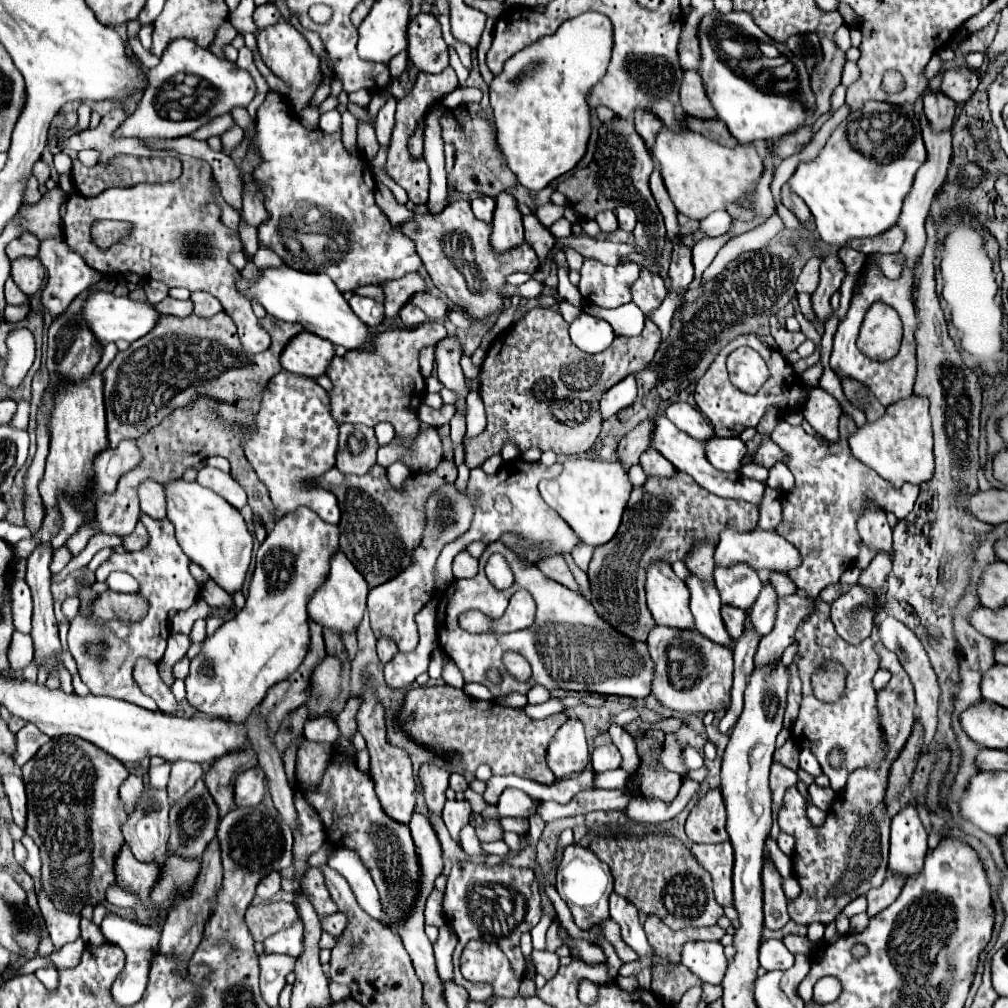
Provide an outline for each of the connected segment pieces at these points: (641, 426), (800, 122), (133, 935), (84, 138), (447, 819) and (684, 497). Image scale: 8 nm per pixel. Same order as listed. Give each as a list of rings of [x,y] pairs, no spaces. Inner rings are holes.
[[[648,417],[642,423],[638,423],[618,445],[618,459],[624,463],[626,469],[638,463],[640,453],[644,453],[650,447],[650,437],[654,431],[654,419]]]
[[[731,12],[720,17],[708,15],[700,23],[700,47],[702,47],[702,67],[700,75],[704,79],[704,85],[708,89],[710,101],[718,113],[718,119],[724,121],[730,129],[730,133],[740,143],[752,143],[756,139],[774,139],[782,137],[786,133],[792,133],[800,127],[804,127],[804,121],[808,115],[812,117],[816,111],[816,99],[814,91],[810,87],[810,73],[806,71],[804,63],[796,57],[783,43],[773,41],[760,29],[748,13]],[[720,23],[734,25],[749,37],[758,42],[771,43],[778,51],[788,57],[786,67],[780,69],[762,69],[760,73],[752,75],[746,69],[738,67],[738,61],[734,61],[730,55],[724,55],[720,49]]]
[[[108,915],[102,923],[100,923],[102,935],[118,945],[124,953],[126,953],[126,967],[124,971],[118,975],[118,979],[114,981],[112,987],[112,997],[118,1005],[134,1005],[136,1001],[140,1001],[146,983],[148,983],[148,973],[150,973],[150,965],[152,965],[152,957],[158,949],[158,941],[160,941],[160,931],[156,927],[146,927],[146,925],[138,925],[132,921],[126,921],[118,915]]]
[[[116,107],[108,115],[104,115],[96,129],[86,129],[76,135],[70,135],[66,147],[72,151],[82,151],[82,149],[98,151],[100,153],[98,165],[106,165],[118,153],[146,155],[146,157],[168,155],[168,153],[160,153],[160,151],[150,151],[140,139],[112,139],[112,133],[126,117],[128,117],[128,113],[122,107]]]
[[[456,799],[456,801],[448,801],[444,805],[444,811],[442,811],[442,817],[444,817],[444,823],[452,835],[452,839],[456,843],[460,843],[460,829],[464,825],[468,825],[470,821],[470,813],[472,813],[472,807],[466,799]]]
[[[676,471],[670,479],[648,477],[644,485],[634,487],[628,507],[624,511],[618,533],[604,545],[594,549],[588,577],[596,613],[606,619],[620,633],[646,641],[650,629],[656,625],[644,597],[644,581],[648,565],[656,561],[682,561],[694,543],[706,541],[716,545],[726,527],[736,531],[752,531],[758,525],[758,507],[746,501],[732,501],[710,495],[698,487],[690,475]]]

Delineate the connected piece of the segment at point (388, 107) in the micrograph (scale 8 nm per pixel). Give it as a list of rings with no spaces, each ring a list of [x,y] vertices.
[[[390,97],[386,101],[386,105],[380,109],[378,119],[376,119],[376,125],[374,125],[378,143],[384,149],[390,147],[390,137],[392,137],[392,129],[394,129],[394,113],[396,113],[396,99]]]

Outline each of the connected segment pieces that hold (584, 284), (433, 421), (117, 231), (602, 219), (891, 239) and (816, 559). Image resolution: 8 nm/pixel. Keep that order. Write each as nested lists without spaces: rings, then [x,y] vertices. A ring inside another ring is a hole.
[[[586,259],[580,271],[578,289],[584,301],[598,305],[598,307],[620,307],[630,303],[630,285],[640,275],[638,263],[624,263],[624,265],[602,265],[596,259]]]
[[[422,403],[418,408],[418,418],[428,426],[439,428],[445,424],[449,424],[455,411],[454,404],[444,404],[440,409],[436,410]]]
[[[94,221],[92,225],[92,243],[100,249],[110,249],[118,241],[130,235],[132,225],[126,221]]]
[[[602,211],[596,215],[596,223],[600,225],[602,233],[614,233],[618,229],[618,221],[614,211]]]
[[[896,225],[896,227],[892,227],[890,231],[886,231],[878,237],[854,239],[854,241],[848,243],[848,247],[858,249],[864,255],[870,255],[870,253],[898,253],[902,249],[904,239],[906,239],[906,233]]]
[[[842,409],[840,415],[840,437],[836,443],[820,437],[808,435],[802,427],[794,427],[788,423],[778,423],[772,431],[772,441],[788,453],[788,469],[796,477],[796,487],[782,499],[782,523],[776,531],[798,547],[802,555],[802,567],[794,569],[788,577],[804,589],[808,597],[818,597],[818,593],[832,583],[840,581],[840,575],[856,561],[860,535],[856,529],[856,521],[864,511],[866,501],[876,501],[876,507],[884,513],[894,513],[898,519],[904,519],[918,497],[918,487],[906,483],[902,489],[890,487],[876,471],[864,467],[858,461],[850,447],[848,437],[856,431],[854,419]]]

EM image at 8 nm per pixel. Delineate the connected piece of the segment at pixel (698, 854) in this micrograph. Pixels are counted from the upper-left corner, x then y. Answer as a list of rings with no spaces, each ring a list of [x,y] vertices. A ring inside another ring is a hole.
[[[730,841],[718,845],[692,845],[696,861],[710,873],[714,883],[714,895],[720,905],[732,905],[732,861],[734,849]]]

